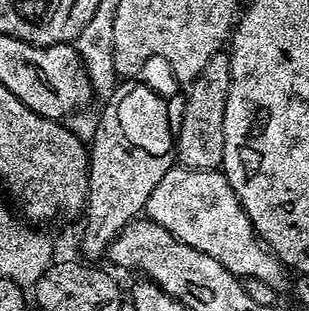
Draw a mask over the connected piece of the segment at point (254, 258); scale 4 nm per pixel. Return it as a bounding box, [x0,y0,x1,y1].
[147,167,285,291]

